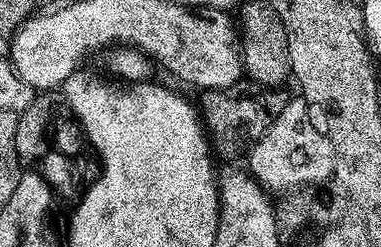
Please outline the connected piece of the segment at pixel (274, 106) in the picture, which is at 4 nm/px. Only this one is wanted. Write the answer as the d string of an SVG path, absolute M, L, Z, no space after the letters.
M249 79L239 80L238 84L233 85L231 89L216 89L207 92L205 97L206 113L204 109L204 119L208 124L209 134L212 136L213 142L216 145L218 143L219 147L226 153L234 153L237 149L249 150L254 142L261 139L266 128L276 119L276 115L280 115L280 111L284 111L288 100L288 94L282 90L282 87L267 87Z

